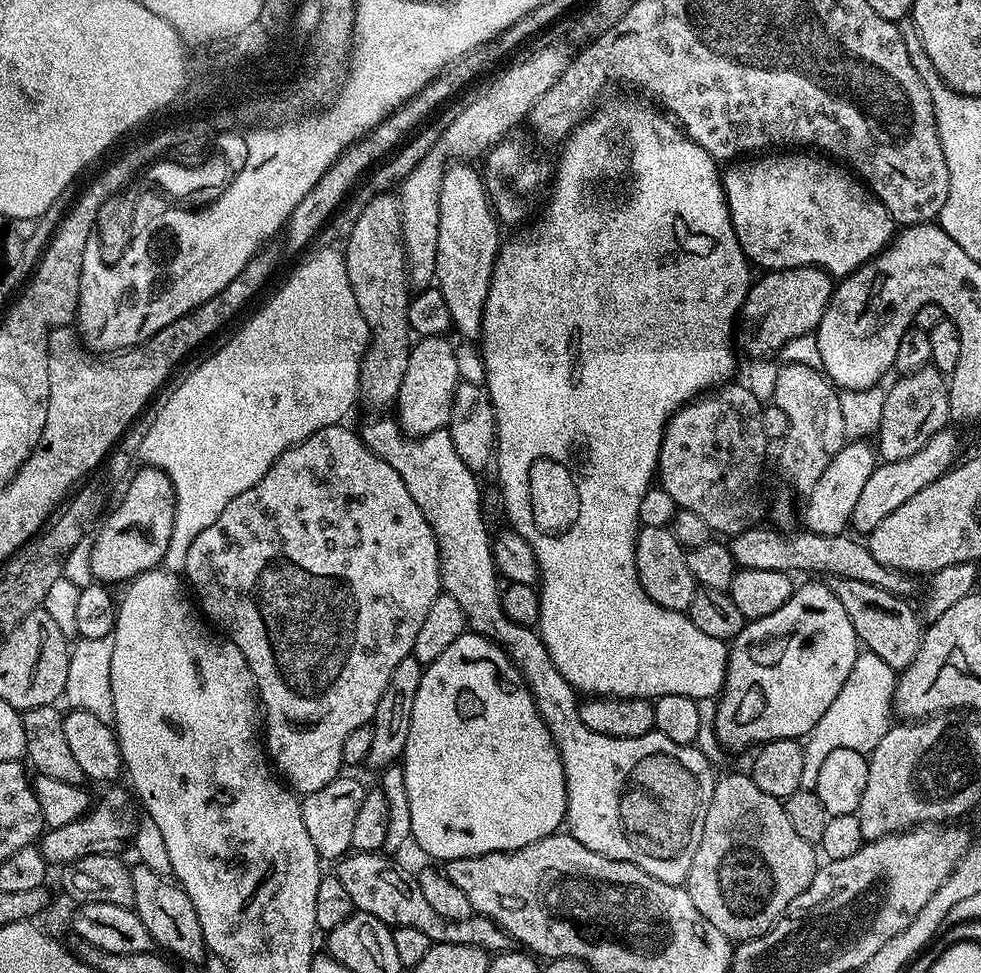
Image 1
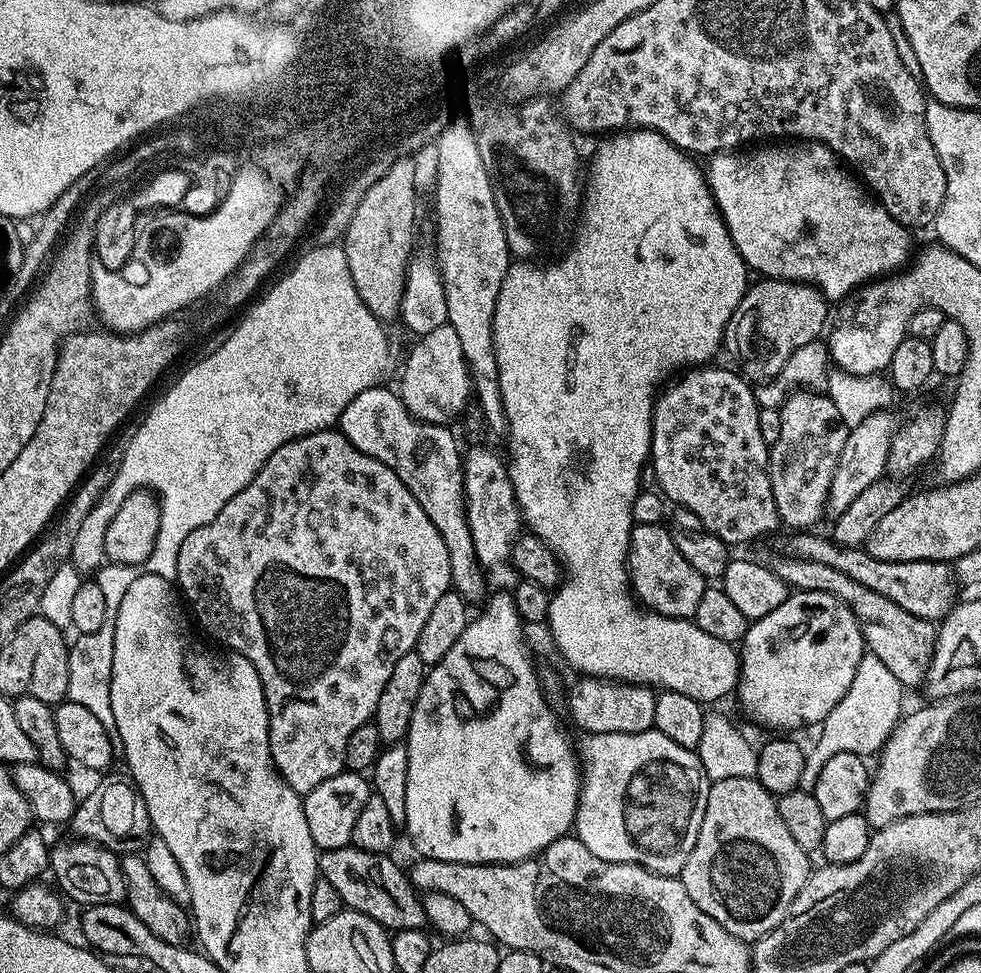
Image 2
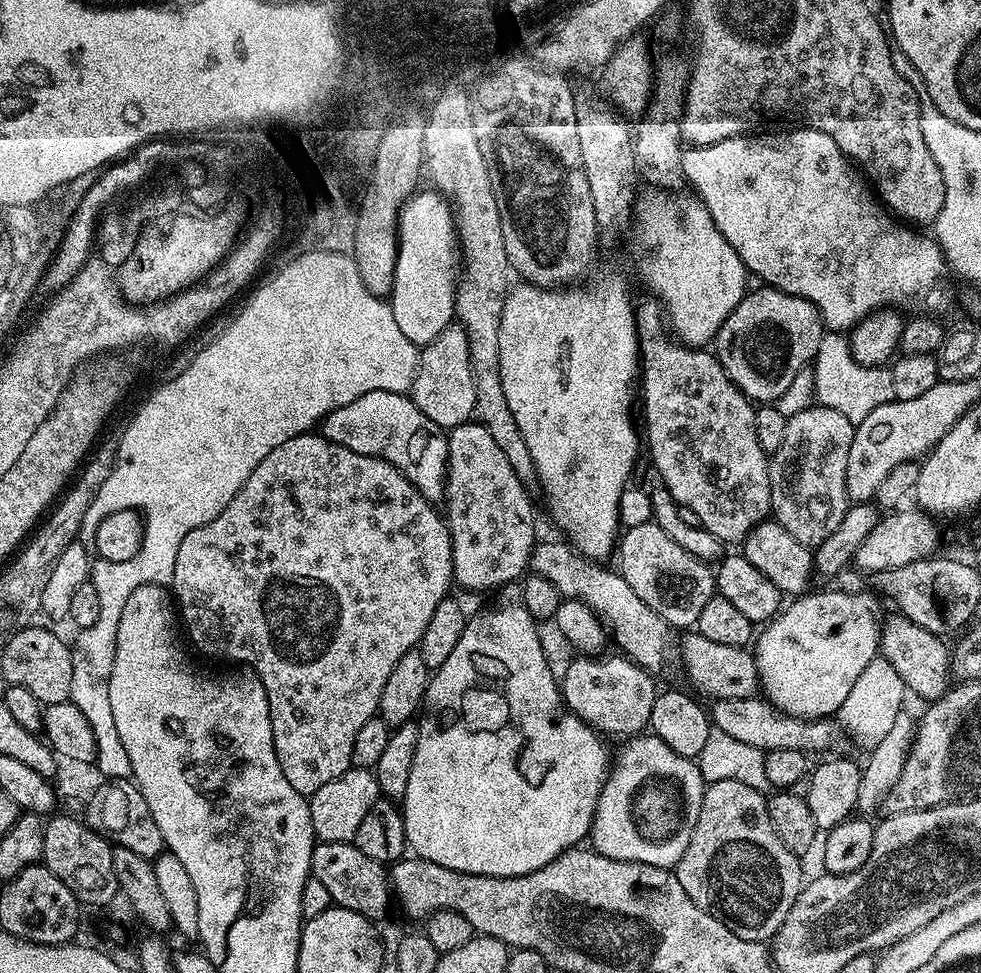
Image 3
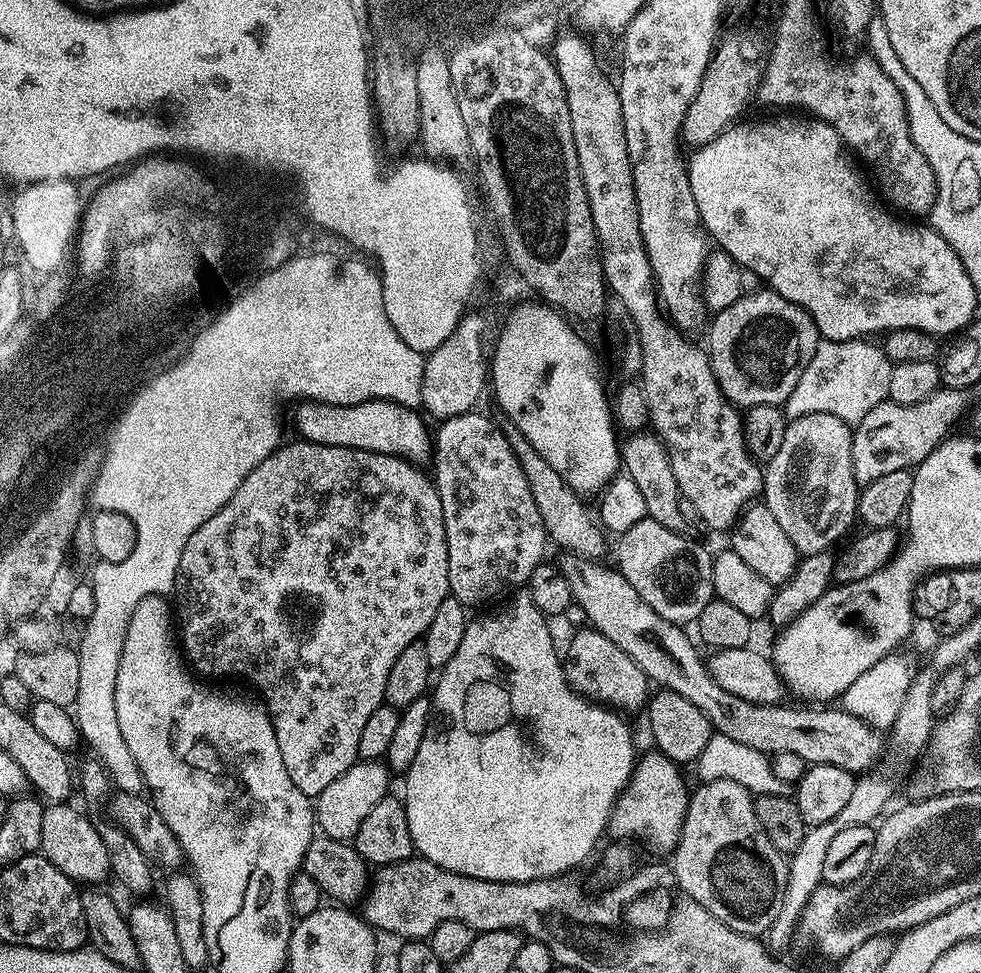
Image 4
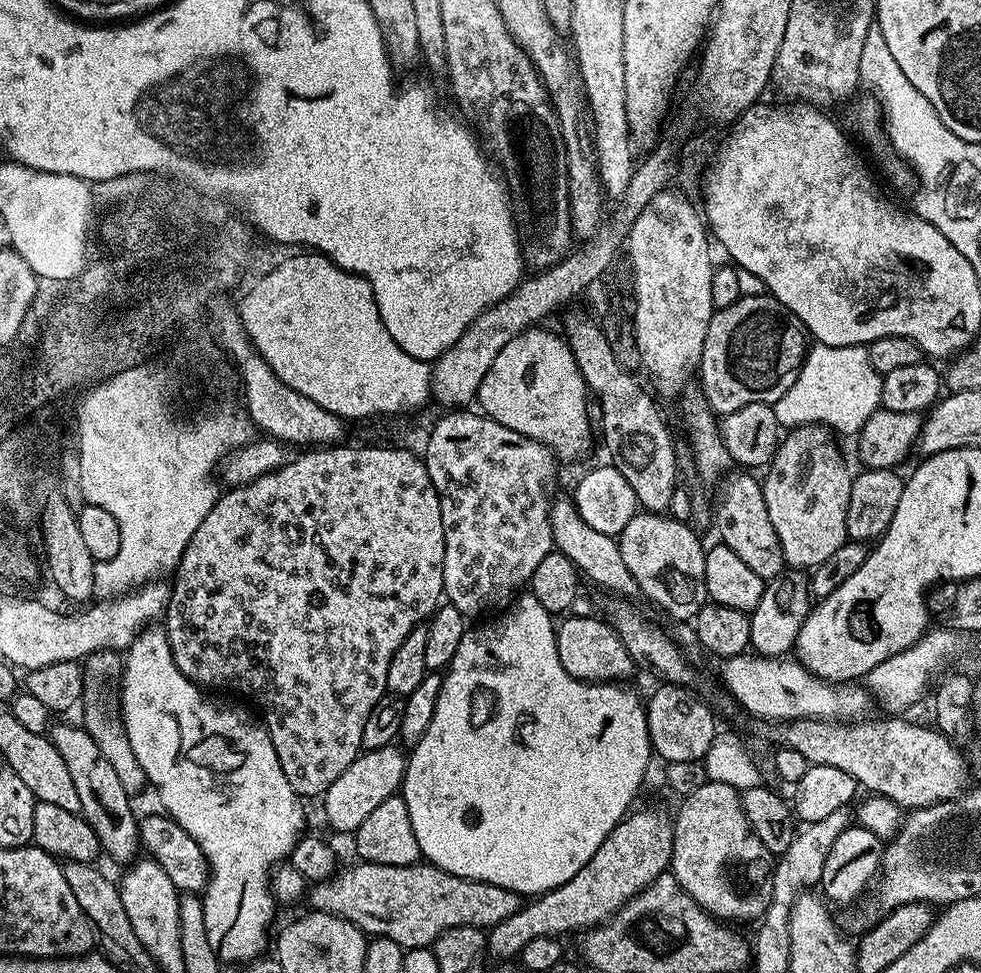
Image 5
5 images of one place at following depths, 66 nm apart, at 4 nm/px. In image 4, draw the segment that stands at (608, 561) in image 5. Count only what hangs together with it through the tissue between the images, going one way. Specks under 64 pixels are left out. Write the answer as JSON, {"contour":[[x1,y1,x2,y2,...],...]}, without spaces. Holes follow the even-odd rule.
{"contour":[[510,422,503,425,504,437,510,442,510,450,514,450,514,454,518,458,518,462,522,466,522,474,526,474,526,482,530,482,530,492,534,494,534,502,538,505,538,514,542,514,542,522,544,530,548,533,548,539,554,545,564,548,565,553,581,556,587,560,601,559,604,551,609,551,610,544,604,541,606,532,598,523,597,517,588,513,588,508,583,504,583,500,579,493,569,488,568,483,564,481,564,473,554,470,554,466,550,466,550,462,546,462,546,458,542,458,542,454,538,454,538,450,534,450,534,446,530,446,530,442,522,434,522,430,518,430]]}

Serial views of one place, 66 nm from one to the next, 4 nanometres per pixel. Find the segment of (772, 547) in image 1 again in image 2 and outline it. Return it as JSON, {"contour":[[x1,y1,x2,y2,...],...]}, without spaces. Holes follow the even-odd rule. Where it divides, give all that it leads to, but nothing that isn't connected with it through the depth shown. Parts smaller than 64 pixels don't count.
{"contour":[[796,530,785,542,783,551,798,559,809,559,820,562,839,573,846,574,855,582,860,582,869,590,890,598,891,602,900,606,918,618,939,622,956,607,958,597,956,588,958,581,951,563,943,560,923,560,922,562,882,562,874,558,863,547,847,548,842,546,831,535,819,536,816,530]]}

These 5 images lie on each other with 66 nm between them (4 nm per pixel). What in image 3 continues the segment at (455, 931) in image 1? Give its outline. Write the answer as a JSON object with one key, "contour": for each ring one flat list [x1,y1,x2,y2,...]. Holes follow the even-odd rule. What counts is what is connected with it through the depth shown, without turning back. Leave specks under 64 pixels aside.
{"contour":[[317,841,311,852,311,877,322,883,329,891,333,903,337,907,352,909,362,913,373,922,386,914,386,908,392,898,388,889,388,870,383,864,378,863,362,854,355,843,348,841,326,842]]}

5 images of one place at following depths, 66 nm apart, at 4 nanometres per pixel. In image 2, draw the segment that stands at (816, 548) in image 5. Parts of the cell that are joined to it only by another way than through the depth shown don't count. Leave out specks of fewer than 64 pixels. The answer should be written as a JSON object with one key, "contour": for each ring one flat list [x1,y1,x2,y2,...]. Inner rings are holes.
{"contour":[[807,390,794,391,788,396,785,403,781,405,779,409,780,417,782,418,782,434,778,434,778,442,771,445,768,453,768,473,770,474,770,486,772,487,772,493,774,494,774,502,778,506,778,514,780,515,781,521,783,521,785,525,789,524,789,529,812,530,817,527,816,523,818,523,823,516,826,516,826,509,828,507,828,491,834,482,834,470,842,458,842,450,846,446,846,438,848,437,849,428,846,422,844,422,839,416,838,409,834,406,834,402,831,401,831,398,822,392]]}

